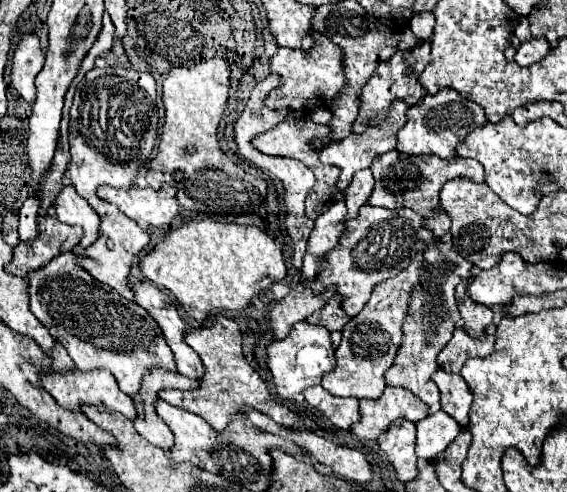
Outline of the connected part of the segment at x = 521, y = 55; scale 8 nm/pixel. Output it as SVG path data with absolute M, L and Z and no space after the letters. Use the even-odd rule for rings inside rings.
M531 37L527 41L523 41L515 53L515 63L519 63L521 67L529 67L531 63L543 59L547 53L551 51L549 43L543 37Z

